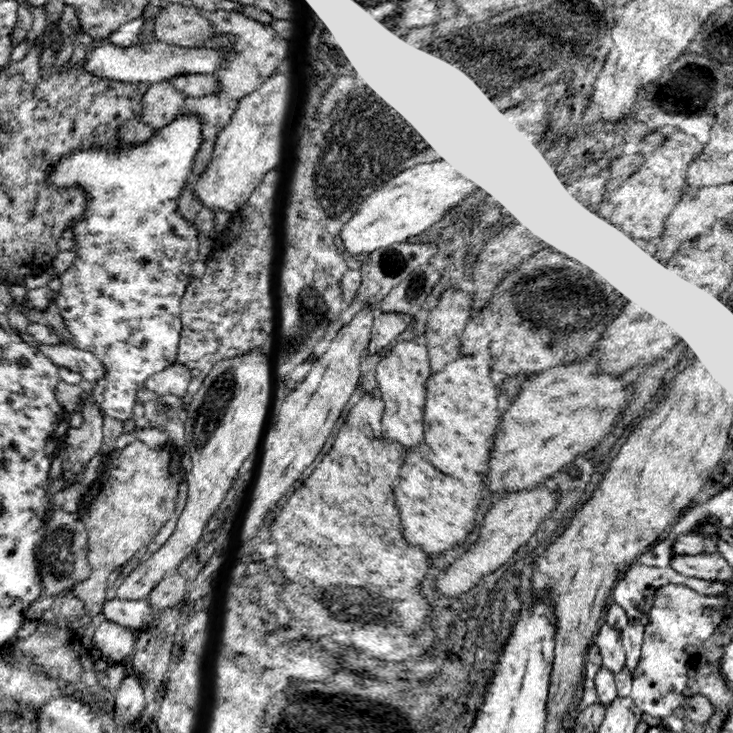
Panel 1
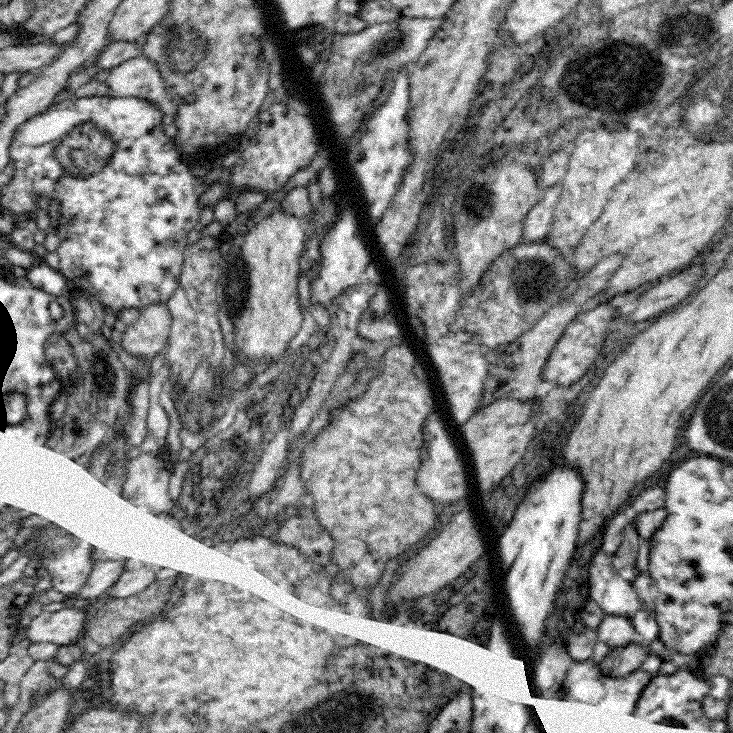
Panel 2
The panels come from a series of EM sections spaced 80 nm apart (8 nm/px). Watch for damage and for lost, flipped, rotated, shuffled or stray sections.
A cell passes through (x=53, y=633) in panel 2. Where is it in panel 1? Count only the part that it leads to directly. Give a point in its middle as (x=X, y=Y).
(x=119, y=644)

